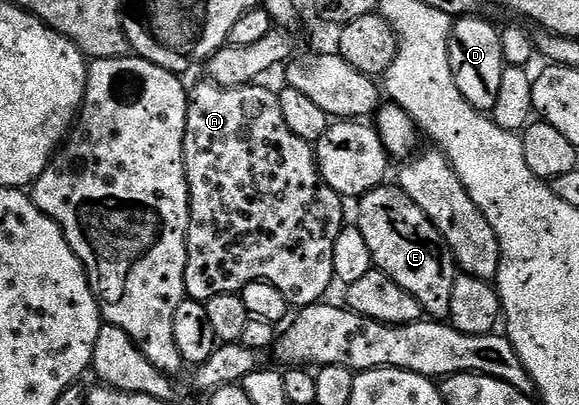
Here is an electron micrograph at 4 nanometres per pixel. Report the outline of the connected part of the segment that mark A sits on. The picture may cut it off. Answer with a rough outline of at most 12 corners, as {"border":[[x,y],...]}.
{"border":[[264,85],[188,93],[186,296],[334,287],[345,200]]}

